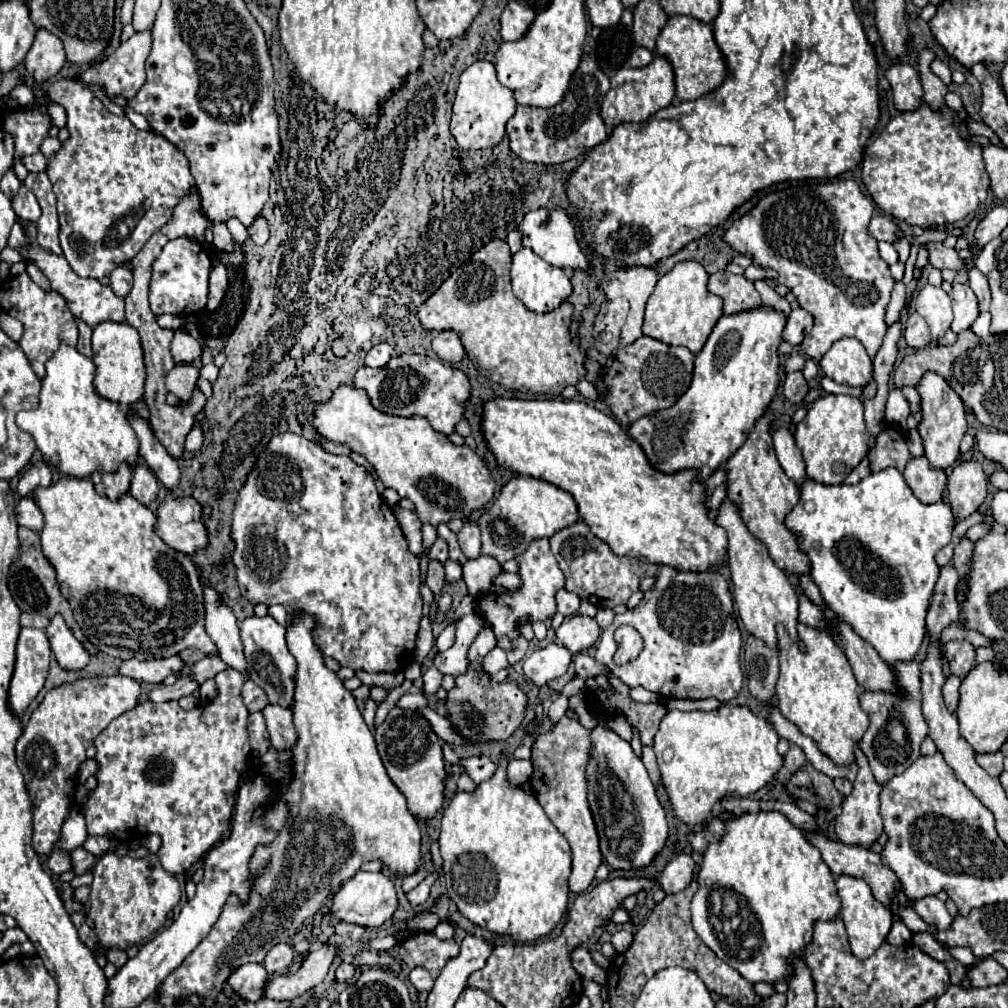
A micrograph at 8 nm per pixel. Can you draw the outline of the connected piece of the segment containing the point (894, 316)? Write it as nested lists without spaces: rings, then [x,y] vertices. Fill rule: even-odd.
[[[896,282],[894,284],[894,290],[892,290],[892,300],[888,304],[888,312],[886,312],[886,322],[892,324],[898,320],[898,314],[900,314],[900,308],[904,304],[904,284],[902,282]]]

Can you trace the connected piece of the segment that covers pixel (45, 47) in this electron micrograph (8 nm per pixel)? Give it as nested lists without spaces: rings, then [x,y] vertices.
[[[40,28],[26,54],[24,64],[36,84],[40,84],[40,86],[46,84],[66,64],[62,40],[56,34]]]

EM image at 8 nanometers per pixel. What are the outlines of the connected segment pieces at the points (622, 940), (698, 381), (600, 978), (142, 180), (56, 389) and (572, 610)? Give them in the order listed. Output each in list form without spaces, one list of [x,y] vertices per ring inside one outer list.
[[[618,930],[614,936],[612,936],[612,944],[614,944],[614,948],[618,950],[618,952],[626,952],[628,950],[628,946],[630,946],[630,942],[632,942],[632,932],[628,932],[628,930]]]
[[[766,308],[734,316],[724,314],[718,320],[704,348],[696,354],[688,390],[670,408],[642,416],[628,428],[656,470],[676,472],[696,468],[704,482],[746,442],[746,436],[778,390],[778,346],[784,322],[786,316],[782,312]]]
[[[576,948],[572,952],[572,964],[574,964],[574,970],[584,978],[584,980],[592,980],[600,986],[606,984],[606,970],[602,966],[598,966],[590,952],[586,948]]]
[[[62,78],[48,86],[48,96],[66,110],[70,130],[70,140],[50,158],[46,170],[56,194],[64,258],[78,276],[104,278],[116,266],[132,260],[148,238],[172,220],[174,206],[196,186],[196,182],[190,174],[186,156],[176,150],[176,146],[154,132],[138,130],[126,116],[116,116],[106,110],[100,98],[90,90],[90,84]]]
[[[60,346],[60,350],[56,350],[56,354],[46,362],[40,406],[32,408],[32,412],[16,414],[18,428],[34,438],[44,462],[64,476],[88,478],[96,470],[116,472],[122,462],[134,468],[138,460],[140,444],[136,432],[116,402],[94,394],[94,374],[96,366],[90,358],[70,346]]]
[[[560,590],[556,594],[556,608],[562,616],[570,616],[570,614],[576,614],[578,612],[578,606],[580,606],[580,598],[568,590]]]

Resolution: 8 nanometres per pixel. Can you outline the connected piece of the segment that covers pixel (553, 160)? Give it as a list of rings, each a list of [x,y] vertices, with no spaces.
[[[584,54],[570,82],[570,92],[566,94],[562,104],[554,108],[516,106],[516,114],[506,124],[506,134],[510,138],[512,152],[516,152],[522,160],[534,164],[562,164],[602,144],[608,138],[608,132],[600,116],[600,106],[608,90],[608,76],[596,66],[595,60]]]

